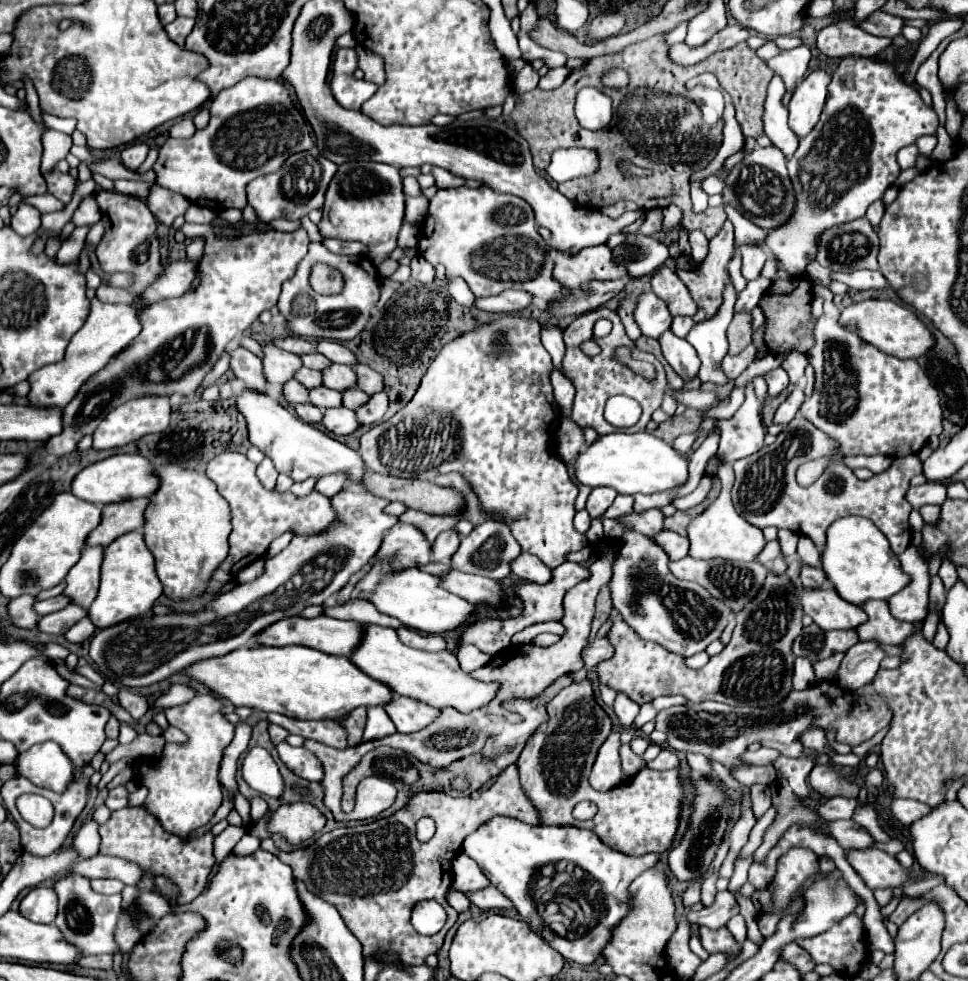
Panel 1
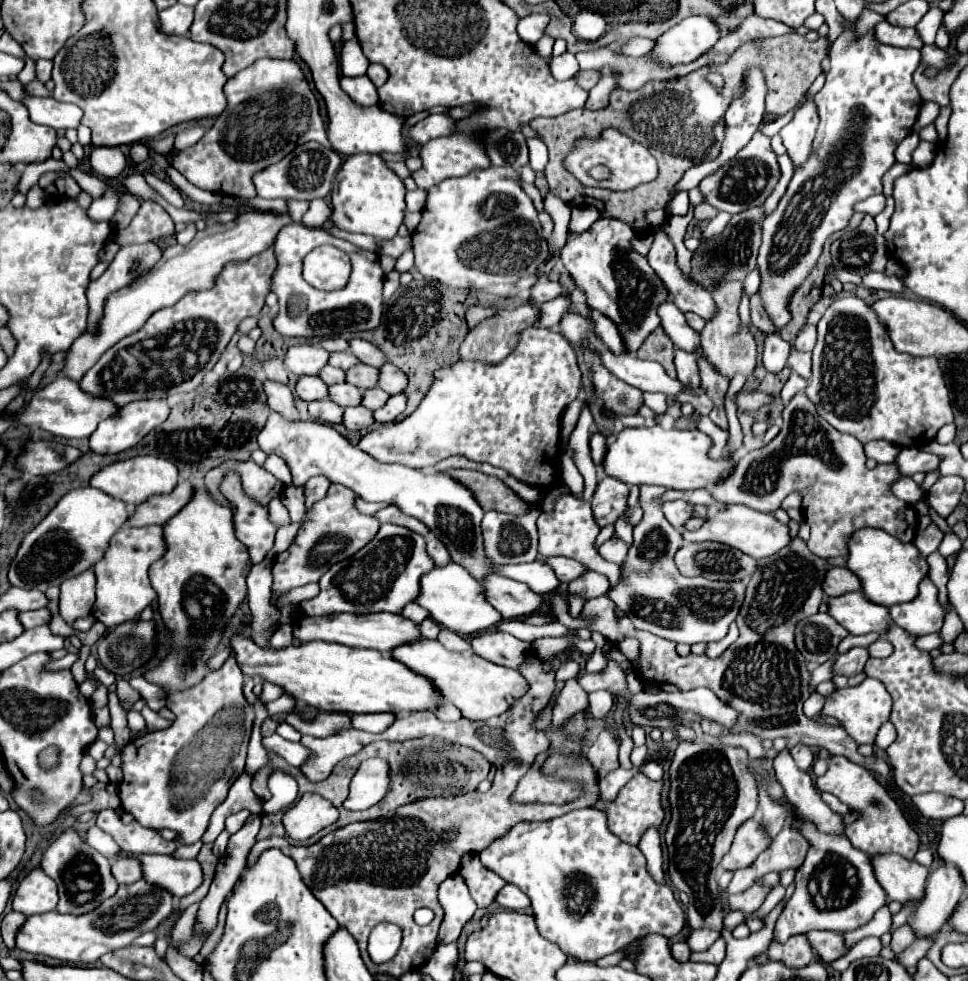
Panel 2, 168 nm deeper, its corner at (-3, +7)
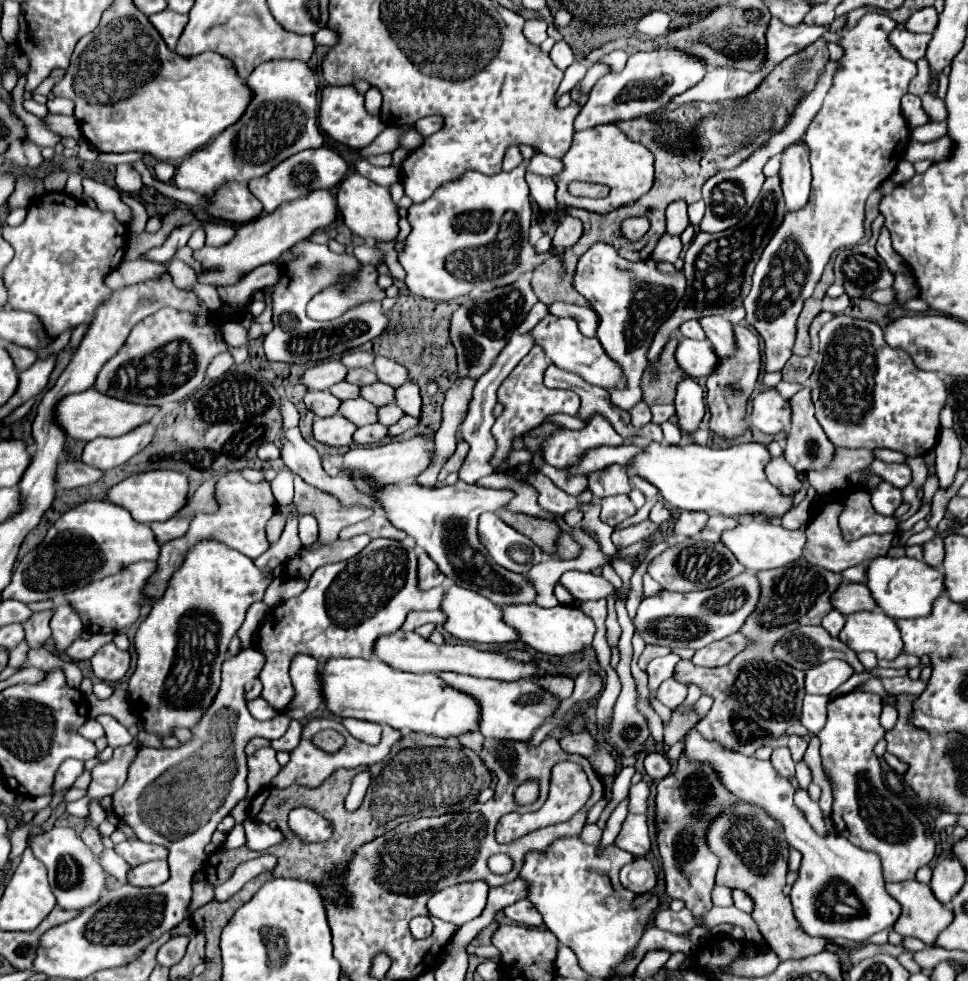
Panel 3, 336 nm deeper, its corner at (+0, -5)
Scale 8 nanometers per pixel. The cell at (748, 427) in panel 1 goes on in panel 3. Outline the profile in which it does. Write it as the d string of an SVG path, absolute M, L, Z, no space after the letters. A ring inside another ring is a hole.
M654 404L654 406L650 406L650 410L652 410L652 422L654 424L662 424L662 422L666 422L672 414L674 414L674 406L658 406L658 404Z

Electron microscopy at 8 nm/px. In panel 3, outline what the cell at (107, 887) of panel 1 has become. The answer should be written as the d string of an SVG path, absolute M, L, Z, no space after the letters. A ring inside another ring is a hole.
M158 860L158 862L146 862L130 870L128 876L132 886L158 886L168 880L168 862Z

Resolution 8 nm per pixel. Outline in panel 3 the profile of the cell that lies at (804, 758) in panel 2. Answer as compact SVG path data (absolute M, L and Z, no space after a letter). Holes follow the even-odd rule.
M796 734L790 736L790 744L788 744L788 748L790 748L792 758L794 758L796 762L802 760L802 756L804 756L804 752L806 752L806 746L808 746L808 742L806 742L802 736L796 736Z

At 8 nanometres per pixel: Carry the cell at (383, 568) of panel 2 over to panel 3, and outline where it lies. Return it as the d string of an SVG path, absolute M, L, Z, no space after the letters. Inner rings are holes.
M378 538L378 540L372 540L358 556L340 564L328 564L318 568L312 574L308 588L300 596L294 596L282 602L284 610L268 612L266 622L258 630L260 640L256 642L256 648L266 656L266 664L258 674L258 680L264 686L262 698L278 712L286 710L286 706L294 698L294 686L288 676L288 668L294 656L308 654L316 658L318 664L324 664L324 660L330 660L330 658L370 658L374 652L374 642L380 636L394 634L396 630L400 630L408 612L440 608L446 590L430 590L430 592L418 590L416 564L418 562L412 546L406 546L396 540Z

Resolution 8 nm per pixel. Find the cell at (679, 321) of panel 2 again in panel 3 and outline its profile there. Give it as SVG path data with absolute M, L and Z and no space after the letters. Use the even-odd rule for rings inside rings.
M680 338L676 360L682 366L682 370L692 378L710 376L720 362L708 340L700 342L700 340L690 340L690 338Z

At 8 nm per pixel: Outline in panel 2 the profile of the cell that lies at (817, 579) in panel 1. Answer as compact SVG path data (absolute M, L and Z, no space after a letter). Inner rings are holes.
M829 568L823 580L823 592L827 596L841 596L845 592L861 590L857 576L849 572L849 568Z

